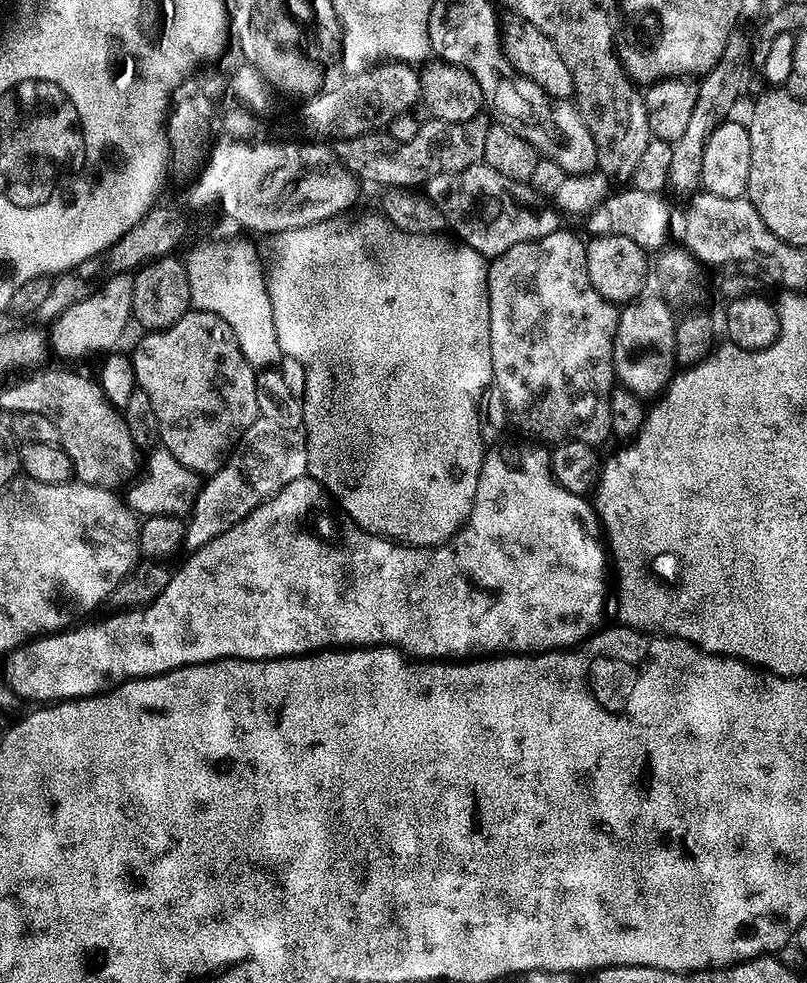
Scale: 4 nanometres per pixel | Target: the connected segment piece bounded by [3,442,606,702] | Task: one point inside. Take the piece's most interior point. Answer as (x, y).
(525, 576)

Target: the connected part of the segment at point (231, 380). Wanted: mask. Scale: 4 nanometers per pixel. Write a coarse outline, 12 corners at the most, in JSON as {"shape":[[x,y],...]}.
{"shape":[[190,310],[130,352],[159,443],[211,474],[260,415],[232,328]]}

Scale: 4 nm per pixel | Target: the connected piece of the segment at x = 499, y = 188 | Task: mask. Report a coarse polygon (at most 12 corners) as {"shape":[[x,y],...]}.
{"shape":[[486,163],[428,181],[445,225],[485,258],[561,231],[527,183]]}

